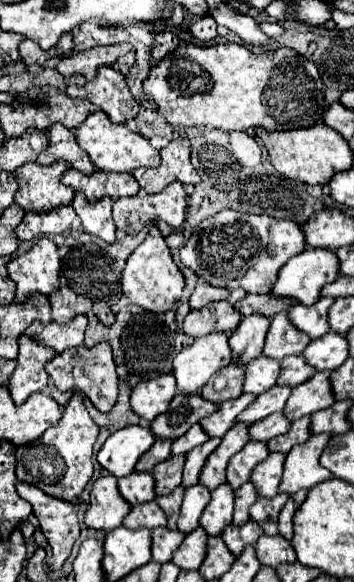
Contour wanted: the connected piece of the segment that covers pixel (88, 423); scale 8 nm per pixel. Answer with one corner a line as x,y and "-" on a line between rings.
73,394
69,404
65,406
63,418
57,426
49,428
39,440
19,446
17,456
17,480
33,484
41,488
47,496
59,500
73,500
77,498
85,484
93,476
93,444
97,440
97,424
91,420
81,394

